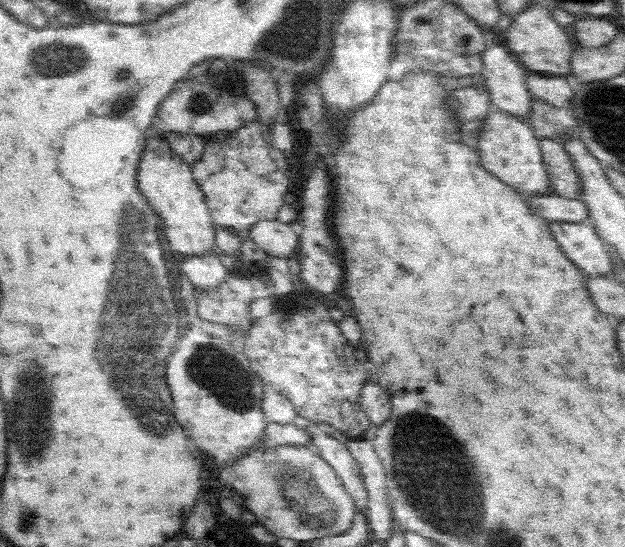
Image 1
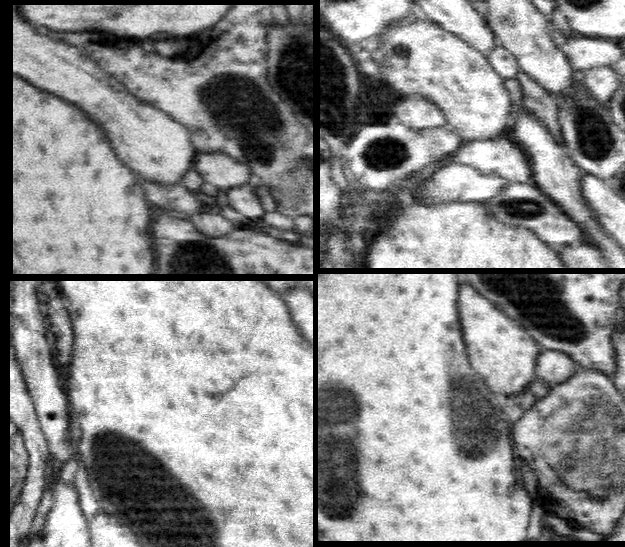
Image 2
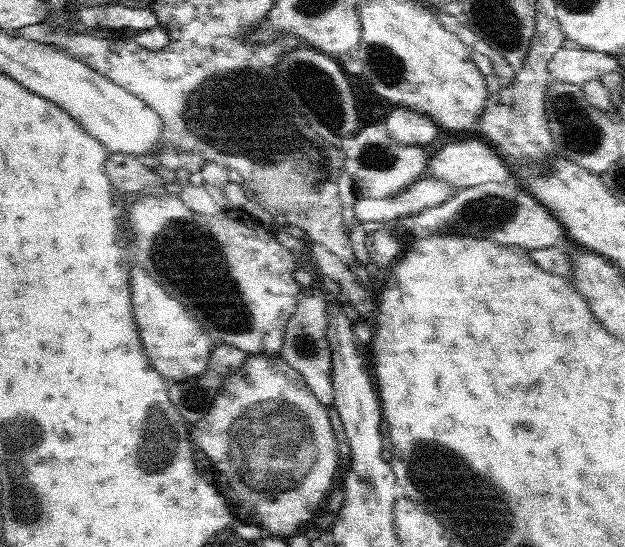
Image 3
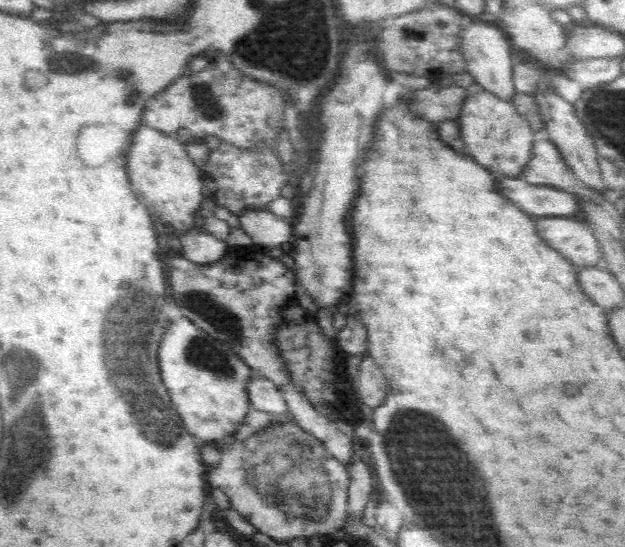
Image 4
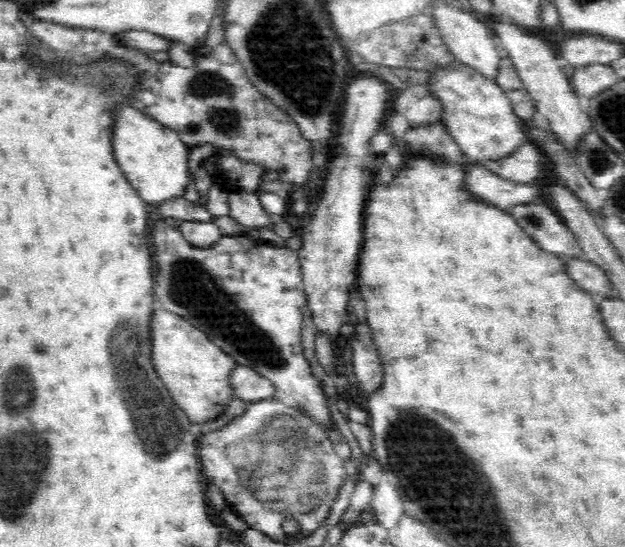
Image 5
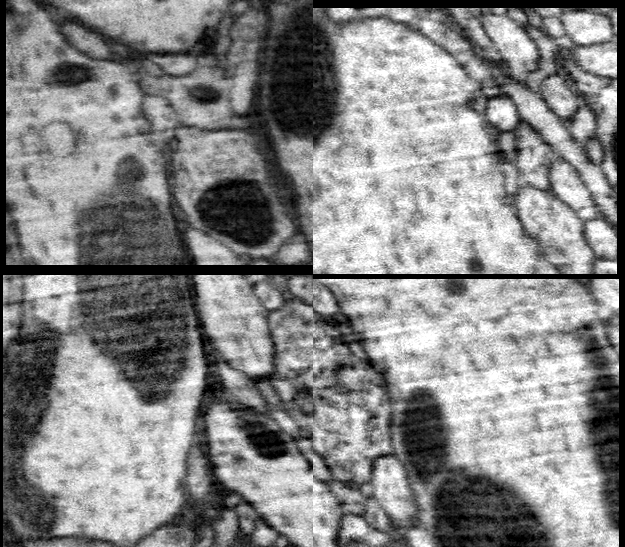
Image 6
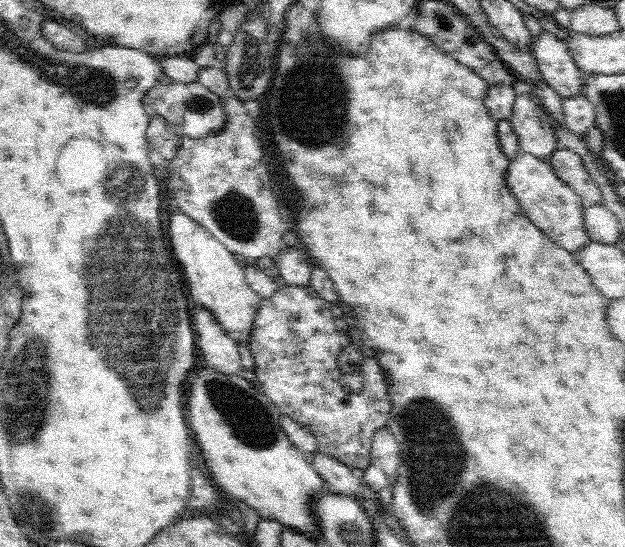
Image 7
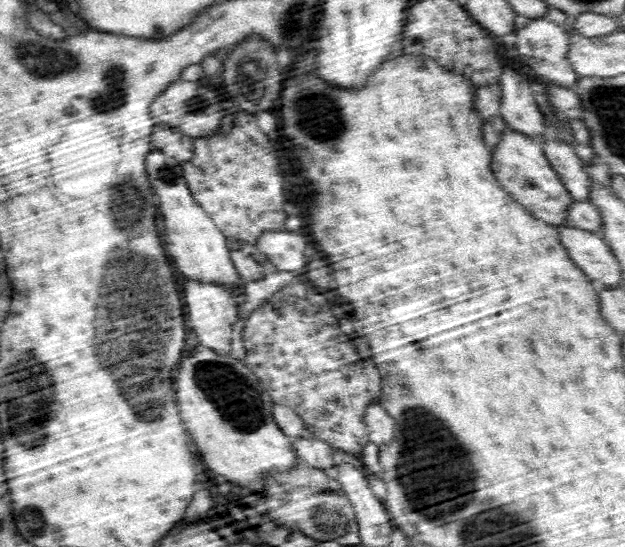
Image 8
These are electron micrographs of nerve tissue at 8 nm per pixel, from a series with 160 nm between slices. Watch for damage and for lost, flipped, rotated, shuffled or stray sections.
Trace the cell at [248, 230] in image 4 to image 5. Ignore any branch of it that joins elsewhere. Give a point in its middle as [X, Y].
[248, 210]

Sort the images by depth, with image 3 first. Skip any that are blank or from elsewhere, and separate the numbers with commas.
3, 2, 5, 4, 1, 8, 7, 6

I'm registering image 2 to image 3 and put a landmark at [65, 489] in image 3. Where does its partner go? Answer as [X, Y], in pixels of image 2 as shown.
[382, 482]

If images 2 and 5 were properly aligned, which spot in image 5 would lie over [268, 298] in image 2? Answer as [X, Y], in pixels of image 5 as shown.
[571, 291]

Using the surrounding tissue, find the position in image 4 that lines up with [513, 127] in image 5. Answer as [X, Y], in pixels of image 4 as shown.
[513, 127]

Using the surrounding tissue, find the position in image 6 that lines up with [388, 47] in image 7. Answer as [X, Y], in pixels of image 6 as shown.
[379, 55]

